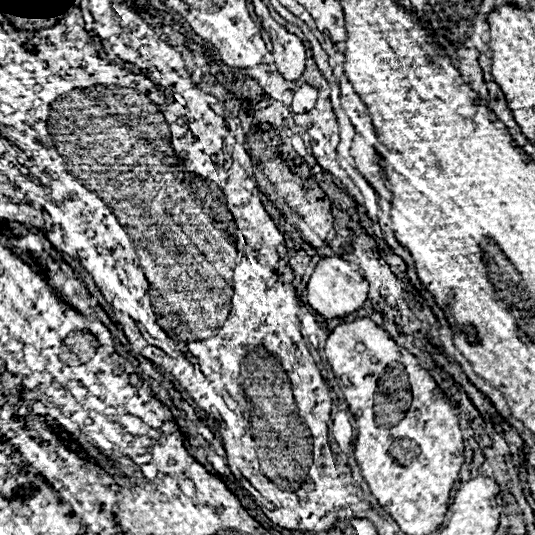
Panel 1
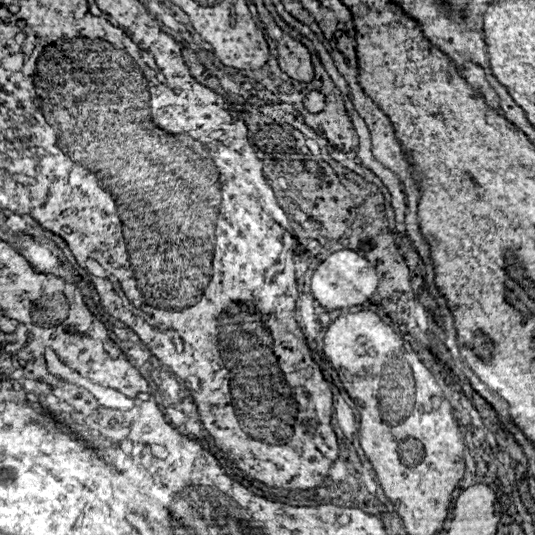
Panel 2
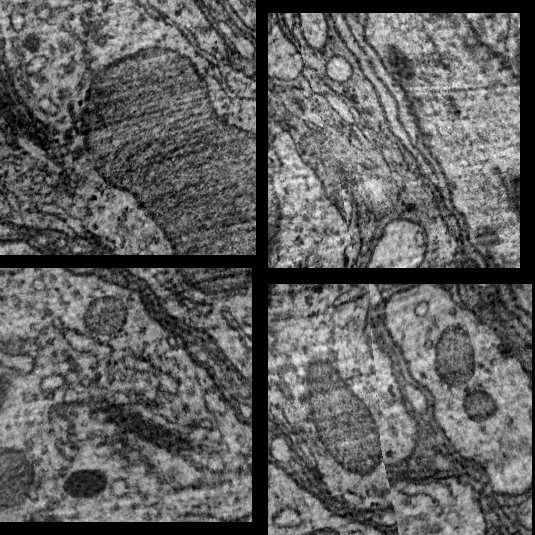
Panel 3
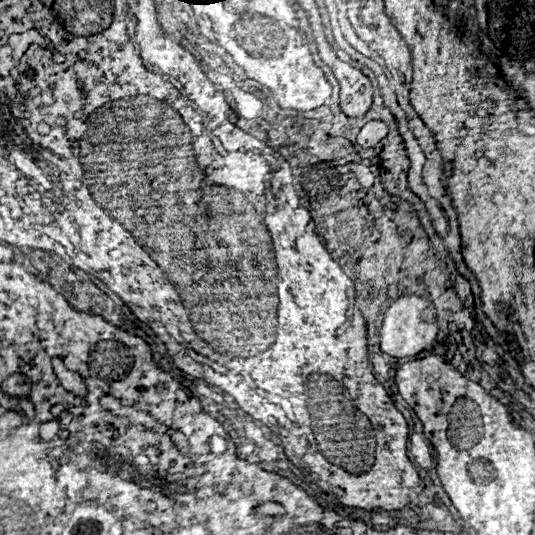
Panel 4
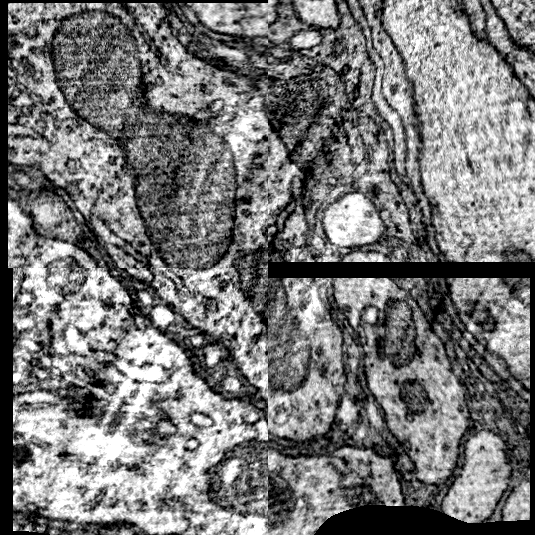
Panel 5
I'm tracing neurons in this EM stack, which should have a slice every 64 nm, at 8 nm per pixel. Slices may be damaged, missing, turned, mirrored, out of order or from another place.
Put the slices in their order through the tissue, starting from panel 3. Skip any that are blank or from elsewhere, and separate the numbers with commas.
3, 4, 1, 2, 5

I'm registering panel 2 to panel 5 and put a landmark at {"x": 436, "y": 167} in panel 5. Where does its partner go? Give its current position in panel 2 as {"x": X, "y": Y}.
{"x": 443, "y": 212}

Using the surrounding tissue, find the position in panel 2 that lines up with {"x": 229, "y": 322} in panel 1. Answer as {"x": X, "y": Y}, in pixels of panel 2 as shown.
{"x": 212, "y": 286}

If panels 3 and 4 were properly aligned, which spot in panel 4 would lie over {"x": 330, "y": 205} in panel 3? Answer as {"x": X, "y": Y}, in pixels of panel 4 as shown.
{"x": 320, "y": 246}

